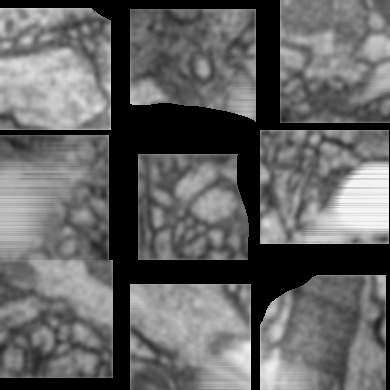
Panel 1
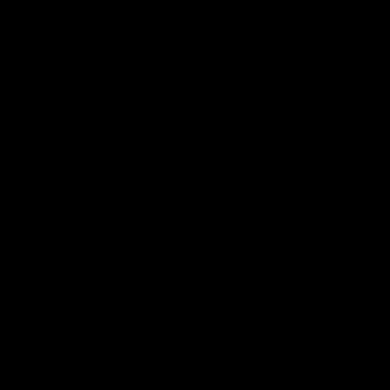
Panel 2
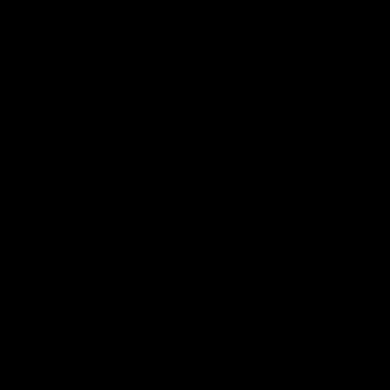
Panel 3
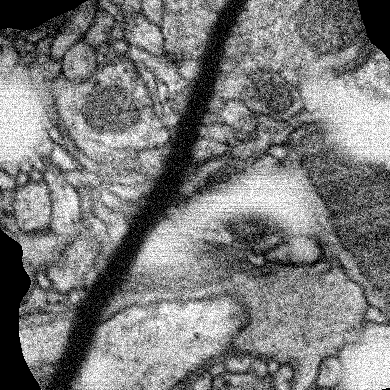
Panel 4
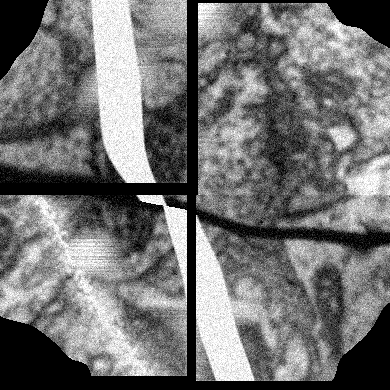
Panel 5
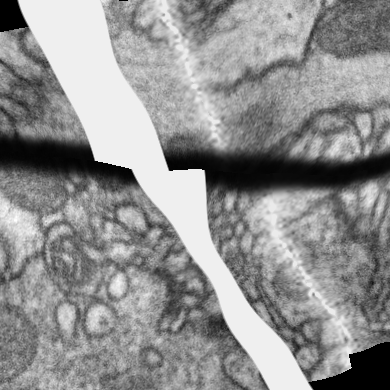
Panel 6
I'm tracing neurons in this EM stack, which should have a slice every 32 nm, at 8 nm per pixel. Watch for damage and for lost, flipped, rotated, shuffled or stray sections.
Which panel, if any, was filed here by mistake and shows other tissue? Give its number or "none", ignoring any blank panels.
5

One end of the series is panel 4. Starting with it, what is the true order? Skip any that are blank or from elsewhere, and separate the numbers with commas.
4, 1, 6

